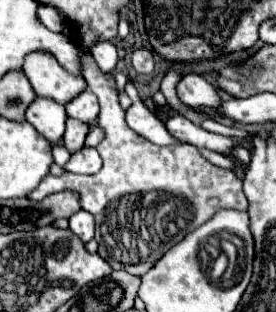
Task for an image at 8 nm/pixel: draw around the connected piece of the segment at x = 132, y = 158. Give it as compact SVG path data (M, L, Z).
M78 48L78 58L82 60L82 76L86 78L90 90L98 96L100 100L100 116L98 116L98 126L104 130L102 142L96 146L98 154L102 156L102 170L98 174L90 176L80 176L80 174L70 174L64 172L62 176L44 176L42 184L30 192L32 200L42 200L54 192L60 190L74 190L80 194L80 204L86 212L94 214L96 218L96 242L98 242L98 254L114 268L114 270L124 270L134 276L146 274L160 258L166 254L174 244L178 244L186 234L194 232L198 226L208 222L218 208L236 208L236 210L246 210L248 200L242 192L242 180L236 176L232 170L222 170L214 164L210 164L198 148L192 146L156 146L144 136L136 134L132 128L128 128L124 120L124 110L118 104L118 90L114 76L108 72L102 72L92 58L90 52L82 52Z

